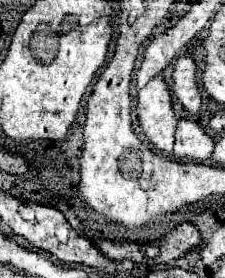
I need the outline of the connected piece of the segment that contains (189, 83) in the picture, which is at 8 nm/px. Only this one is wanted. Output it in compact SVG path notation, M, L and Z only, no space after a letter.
M191 54L177 58L173 70L173 94L189 114L197 114L201 106L201 86L197 82L197 64Z

